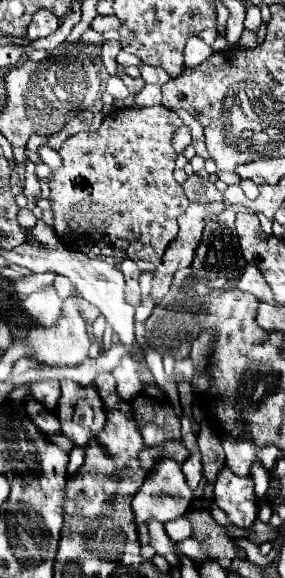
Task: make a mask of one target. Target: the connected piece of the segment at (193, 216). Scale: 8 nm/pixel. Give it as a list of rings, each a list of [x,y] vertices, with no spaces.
[[[190,204],[188,210],[178,218],[180,232],[176,240],[168,246],[168,250],[162,256],[160,266],[156,268],[154,280],[152,280],[152,300],[156,304],[162,302],[162,296],[168,294],[172,276],[178,268],[186,268],[192,264],[194,252],[198,248],[198,242],[202,238],[202,228],[204,228],[204,218],[207,214],[207,207],[201,204]]]

